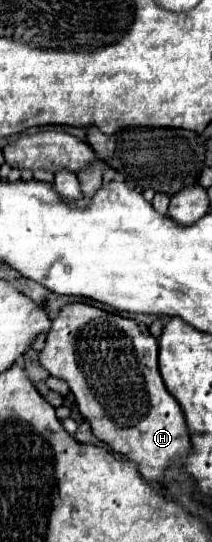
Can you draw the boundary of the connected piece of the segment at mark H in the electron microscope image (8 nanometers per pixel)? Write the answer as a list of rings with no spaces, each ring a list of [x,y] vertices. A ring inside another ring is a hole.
[[[65,304],[51,320],[45,348],[39,352],[41,366],[55,378],[63,378],[79,406],[83,418],[91,424],[93,434],[107,442],[115,452],[127,456],[139,466],[145,482],[165,486],[165,472],[171,462],[181,462],[191,452],[191,438],[179,402],[167,392],[157,372],[157,340],[149,328],[131,318],[109,314],[91,304]]]

